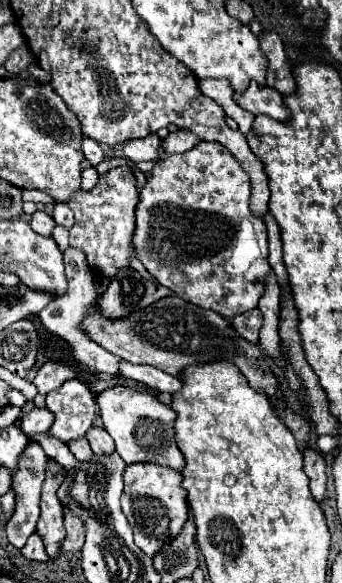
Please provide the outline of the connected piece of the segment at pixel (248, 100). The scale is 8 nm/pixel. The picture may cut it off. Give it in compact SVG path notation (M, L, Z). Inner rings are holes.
M252 83L244 95L234 95L236 103L252 115L268 115L276 121L288 121L290 109L284 105L284 97L270 87L258 87Z

